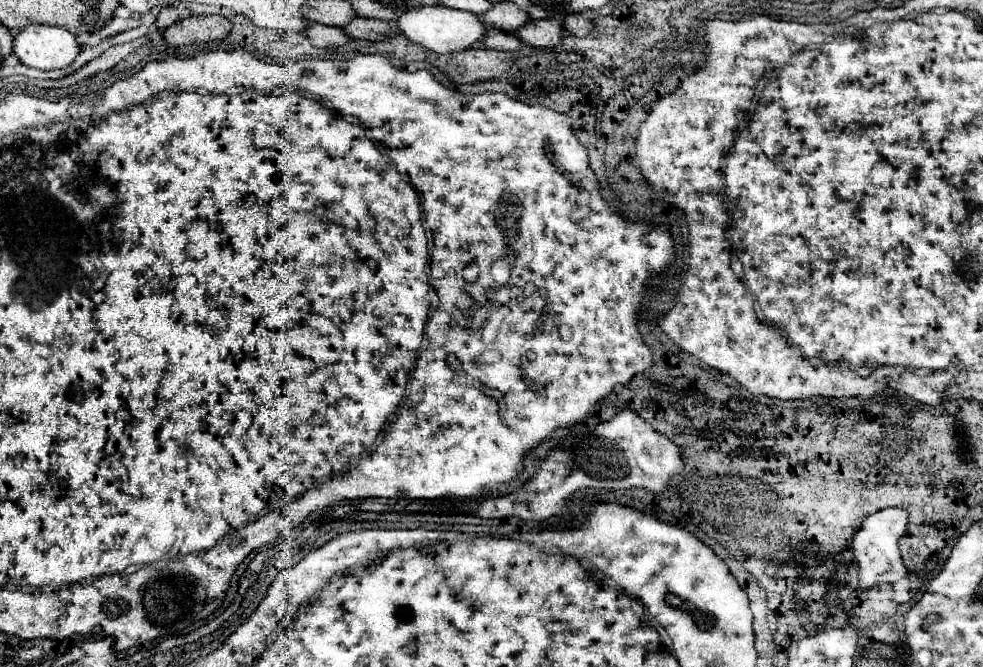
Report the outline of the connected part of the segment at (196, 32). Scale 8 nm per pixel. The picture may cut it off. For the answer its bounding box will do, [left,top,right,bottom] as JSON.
[164,16,232,46]

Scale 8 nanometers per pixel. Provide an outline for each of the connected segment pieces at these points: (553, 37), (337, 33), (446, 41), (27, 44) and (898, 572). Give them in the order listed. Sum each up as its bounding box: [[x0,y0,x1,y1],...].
[[516,20,564,48],[304,24,350,48],[394,6,486,54],[12,26,80,70],[852,508,908,588]]

